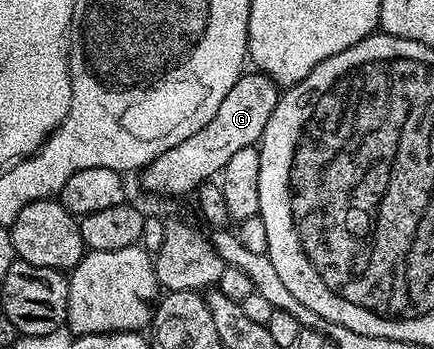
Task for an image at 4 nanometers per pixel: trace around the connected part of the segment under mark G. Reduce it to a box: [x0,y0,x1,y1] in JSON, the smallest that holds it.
[141,72,279,197]

